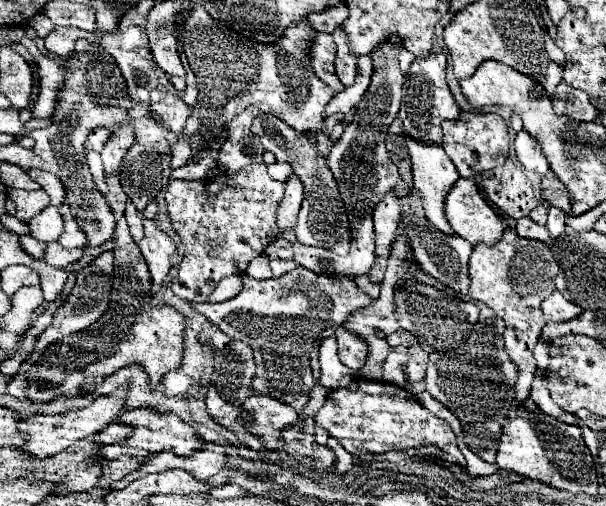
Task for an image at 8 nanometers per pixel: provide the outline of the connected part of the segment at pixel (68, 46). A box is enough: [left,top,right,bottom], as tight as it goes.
[44,28,96,56]

